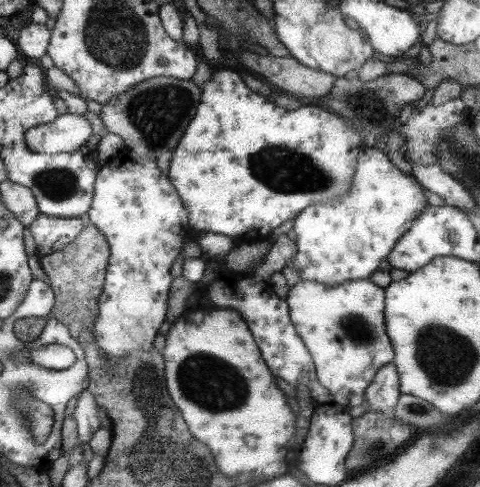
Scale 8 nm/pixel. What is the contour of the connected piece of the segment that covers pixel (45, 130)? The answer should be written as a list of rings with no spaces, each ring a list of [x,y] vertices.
[[[63,113],[53,122],[31,128],[25,142],[36,153],[70,153],[80,149],[90,139],[92,127],[81,115]]]

